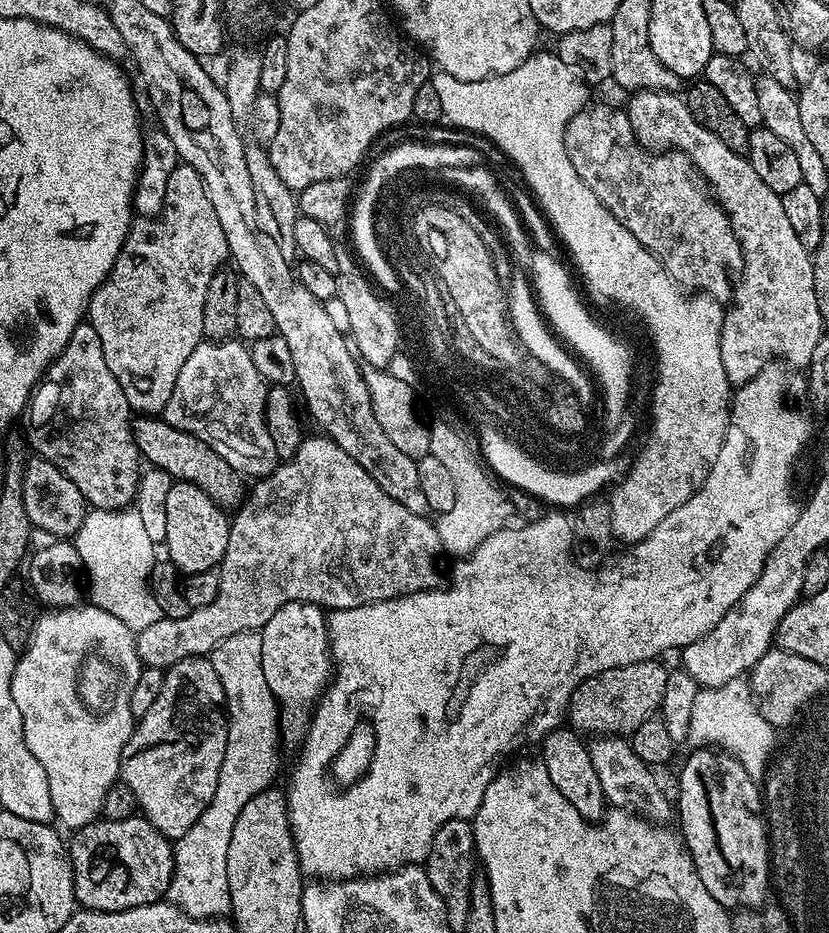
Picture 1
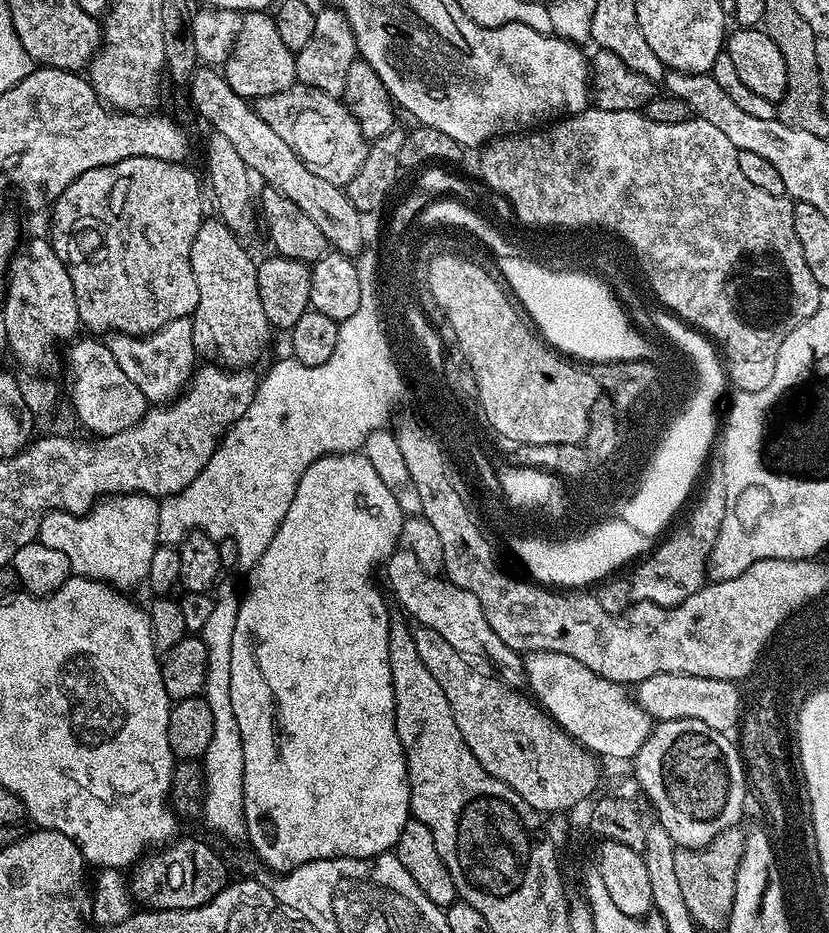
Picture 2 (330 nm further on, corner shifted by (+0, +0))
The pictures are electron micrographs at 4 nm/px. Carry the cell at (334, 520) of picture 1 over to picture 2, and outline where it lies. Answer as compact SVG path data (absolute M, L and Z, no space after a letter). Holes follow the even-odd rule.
M376 308L372 312L374 316L370 318L374 318L374 322L368 324L358 326L355 314L339 321L338 342L334 345L334 354L330 354L330 362L308 367L296 359L287 358L278 361L265 376L259 377L250 410L246 410L246 414L242 414L242 418L235 420L225 432L210 462L206 462L194 482L173 496L160 500L158 530L165 545L179 545L187 533L197 530L208 533L217 542L233 536L241 562L245 566L256 564L258 558L266 554L266 546L270 546L270 538L274 538L302 474L312 463L320 456L337 452L360 452L366 438L383 428L380 420L387 416L400 381L396 380L392 360L388 360L384 336L381 336L380 328L376 328ZM364 364L376 364L372 376L364 376Z

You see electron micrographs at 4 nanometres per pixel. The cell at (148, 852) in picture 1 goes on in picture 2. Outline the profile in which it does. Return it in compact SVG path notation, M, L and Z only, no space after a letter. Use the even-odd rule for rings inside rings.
M173 839L159 850L149 851L130 872L130 891L148 910L182 910L210 902L230 882L224 860L204 840Z

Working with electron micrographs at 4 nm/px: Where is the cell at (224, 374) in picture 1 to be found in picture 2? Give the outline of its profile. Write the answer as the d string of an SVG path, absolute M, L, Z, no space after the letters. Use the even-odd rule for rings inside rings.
M187 316L170 322L165 328L152 332L149 336L121 336L112 334L106 343L110 354L114 354L114 362L122 366L126 378L142 390L149 405L167 404L183 393L197 367L197 345L192 342L192 322Z

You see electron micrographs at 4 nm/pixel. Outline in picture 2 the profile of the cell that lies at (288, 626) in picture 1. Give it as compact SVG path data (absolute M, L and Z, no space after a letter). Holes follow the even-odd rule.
M337 452L320 456L302 474L294 490L294 498L274 538L270 538L270 546L266 546L266 554L262 554L262 558L251 565L248 585L243 585L238 622L234 622L234 643L230 645L230 706L234 706L234 718L242 734L242 794L248 827L247 843L252 844L257 858L265 864L261 865L273 873L289 872L306 862L331 860L333 856L353 856L367 860L383 852L392 852L402 834L402 826L406 826L410 819L412 807L408 789L408 763L396 733L394 686L388 661L390 608L384 605L384 596L372 581L376 567L379 564L381 567L397 551L405 519L403 510L398 506L398 498L386 490L386 482L378 478L374 466L370 466L363 454Z

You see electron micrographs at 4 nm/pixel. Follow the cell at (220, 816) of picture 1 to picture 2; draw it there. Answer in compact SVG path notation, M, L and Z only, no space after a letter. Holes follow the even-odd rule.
M221 579L214 589L214 611L210 613L206 626L198 633L206 646L206 682L203 699L214 714L214 734L210 734L210 746L204 751L202 767L204 770L204 811L205 820L218 835L230 843L247 841L248 827L244 813L244 759L242 758L242 734L234 718L234 706L230 706L230 645L234 643L234 622L238 622L238 610L242 592L232 580Z

